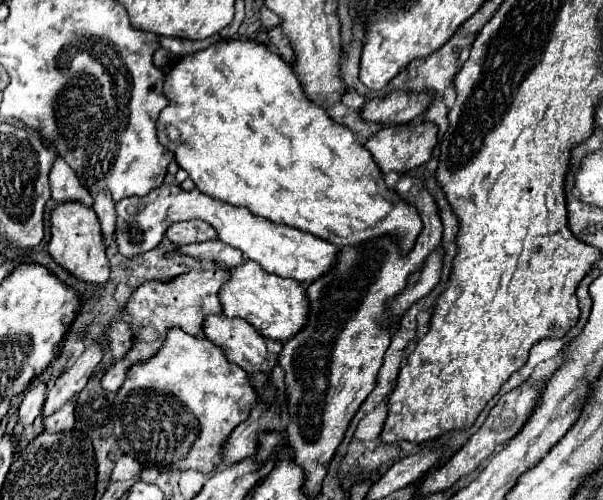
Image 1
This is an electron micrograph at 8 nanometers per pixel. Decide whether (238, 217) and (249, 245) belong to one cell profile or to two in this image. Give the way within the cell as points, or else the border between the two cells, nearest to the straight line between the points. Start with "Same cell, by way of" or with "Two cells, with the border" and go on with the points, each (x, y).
Same cell, by way of (246, 231)

